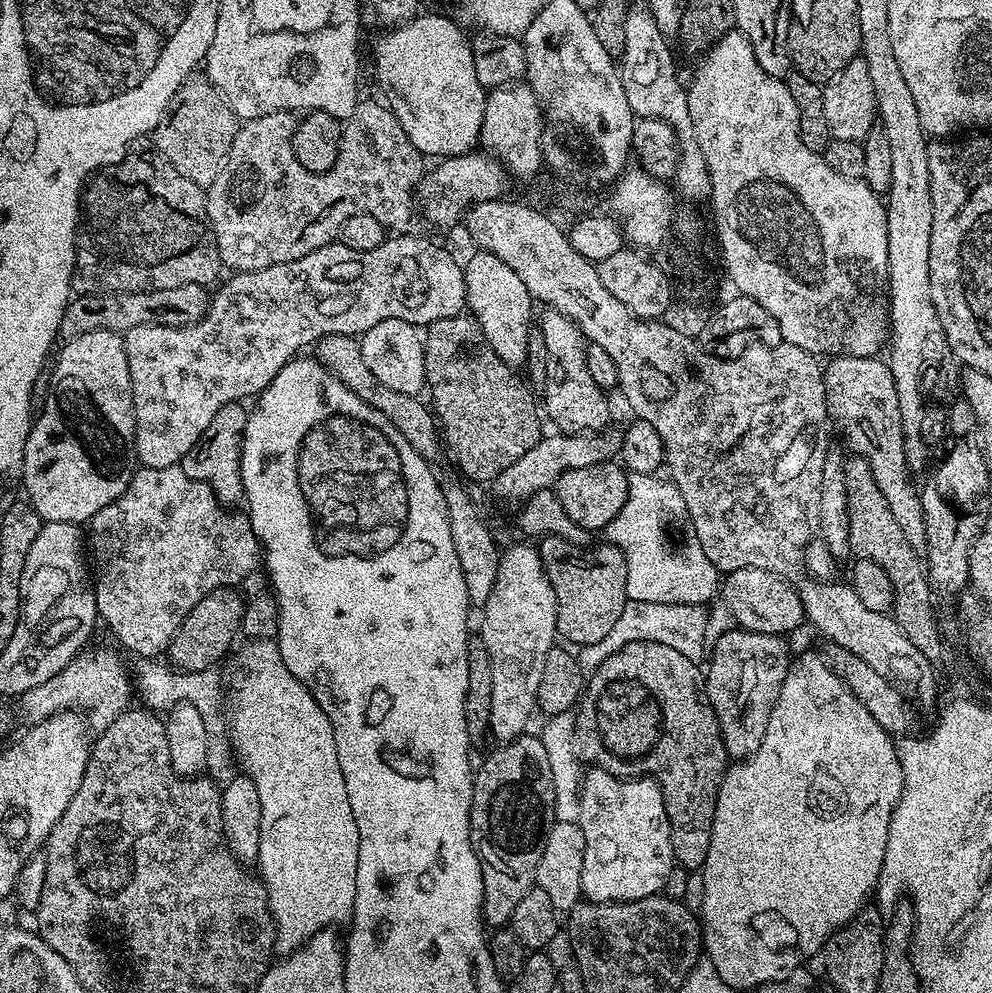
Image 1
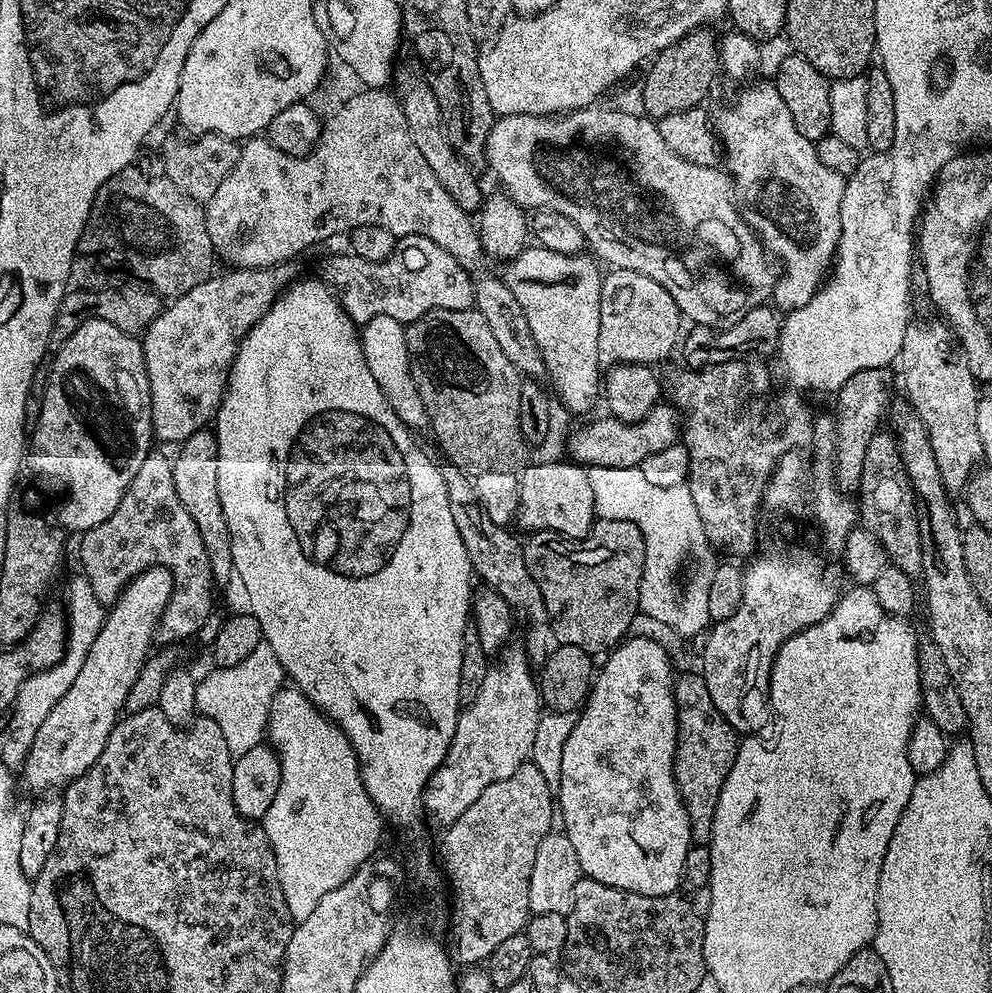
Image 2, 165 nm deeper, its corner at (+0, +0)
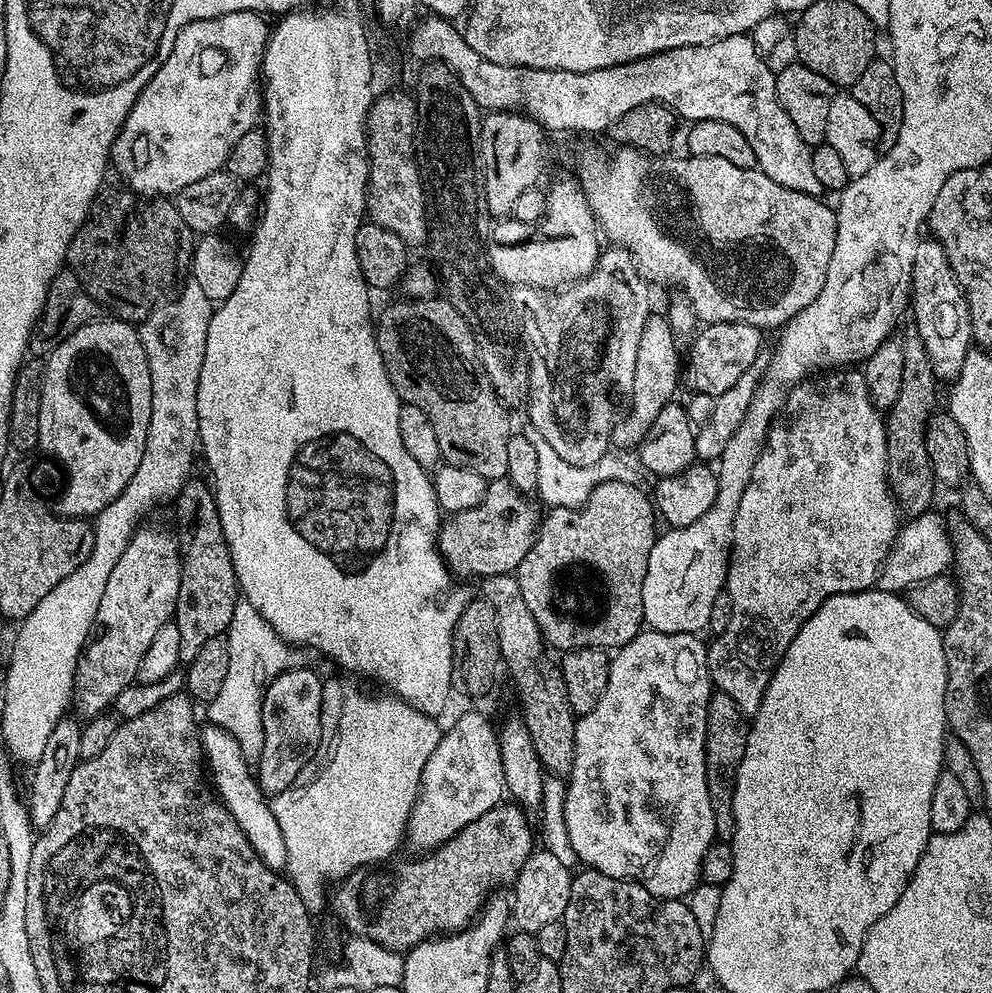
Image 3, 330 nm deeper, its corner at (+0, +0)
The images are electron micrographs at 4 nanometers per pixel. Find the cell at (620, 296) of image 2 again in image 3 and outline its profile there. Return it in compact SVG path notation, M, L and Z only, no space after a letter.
M649 315L646 326L642 330L642 342L638 342L638 358L634 361L634 386L630 397L632 413L619 421L618 427L612 431L612 444L620 448L635 449L646 438L650 426L654 426L654 418L667 406L673 403L678 388L678 377L682 372L682 362L676 358L678 338L668 325L663 315Z

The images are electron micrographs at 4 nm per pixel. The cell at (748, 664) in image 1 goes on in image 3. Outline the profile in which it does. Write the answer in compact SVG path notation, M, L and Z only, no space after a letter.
M828 370L823 374L809 375L808 379L803 380L801 384L796 384L794 390L790 390L790 394L786 398L784 405L780 407L776 420L770 426L768 437L765 440L765 445L762 446L762 452L758 456L758 460L754 463L753 473L750 474L750 482L746 485L746 490L743 491L742 500L738 505L737 514L734 515L733 524L733 544L729 554L728 562L728 577L726 581L726 591L730 602L732 603L732 613L730 614L730 622L726 622L726 630L722 630L722 634L714 637L711 643L708 644L708 672L712 676L712 683L715 691L725 692L730 694L730 698L734 702L734 706L738 706L738 710L745 718L751 718L756 715L758 706L762 706L762 698L766 694L766 686L772 677L772 671L776 669L776 663L780 661L780 656L790 646L790 642L794 638L794 634L798 634L798 630L804 625L813 614L818 610L818 606L822 606L822 602L826 602L826 598L837 596L843 592L867 592L875 585L876 576L880 572L880 567L884 565L884 560L888 556L888 551L892 548L892 543L896 540L896 533L902 527L902 516L896 506L896 499L892 497L892 491L888 488L888 430L886 427L885 417L882 415L881 409L875 408L872 405L872 399L868 393L868 387L864 381L864 373L860 370Z

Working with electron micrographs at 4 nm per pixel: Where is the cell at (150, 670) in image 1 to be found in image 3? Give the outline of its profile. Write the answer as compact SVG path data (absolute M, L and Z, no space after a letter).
M280 639L280 646L252 646L254 656L242 656L242 660L230 656L226 679L218 695L207 705L209 720L215 727L226 730L235 738L242 756L250 766L259 763L262 746L265 745L265 731L262 730L261 702L264 692L274 678L290 668L310 668L314 674L327 678L335 675L335 663L314 647L287 645Z

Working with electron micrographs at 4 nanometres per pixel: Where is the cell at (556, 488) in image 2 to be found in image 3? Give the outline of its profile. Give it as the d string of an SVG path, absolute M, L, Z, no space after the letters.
M509 479L494 480L489 483L486 494L482 502L478 502L478 506L470 510L462 510L451 518L445 519L438 533L438 551L444 557L449 573L456 578L459 576L477 576L477 578L507 576L515 573L522 558L526 558L542 519L541 513L536 513L535 506L528 500L531 499L518 492Z

